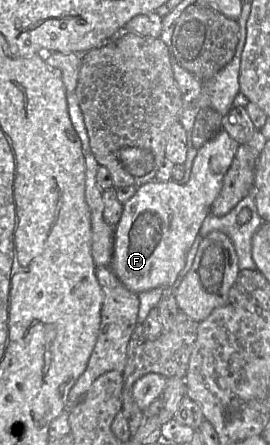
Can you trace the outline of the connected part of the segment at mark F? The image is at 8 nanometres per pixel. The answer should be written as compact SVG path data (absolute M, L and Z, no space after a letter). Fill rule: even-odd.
M225 130L219 131L197 150L187 183L181 185L172 180L153 180L138 187L135 195L123 205L123 212L114 232L111 268L129 291L138 294L155 288L176 289L177 279L186 263L186 255L204 219L211 213L211 206L220 192L223 178L239 145Z

